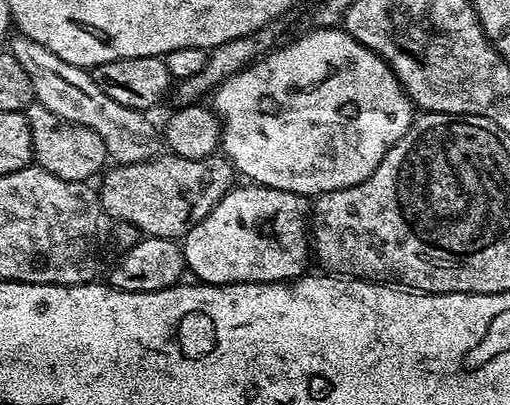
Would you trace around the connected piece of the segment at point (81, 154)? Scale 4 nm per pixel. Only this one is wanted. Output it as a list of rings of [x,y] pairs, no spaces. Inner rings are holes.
[[[33,101],[26,113],[30,124],[32,157],[40,169],[67,182],[88,182],[105,169],[109,157],[106,144],[102,144],[102,136],[98,136],[98,132],[90,132],[90,128],[75,126],[72,122],[54,116],[54,112],[50,112],[50,108],[41,102]]]

